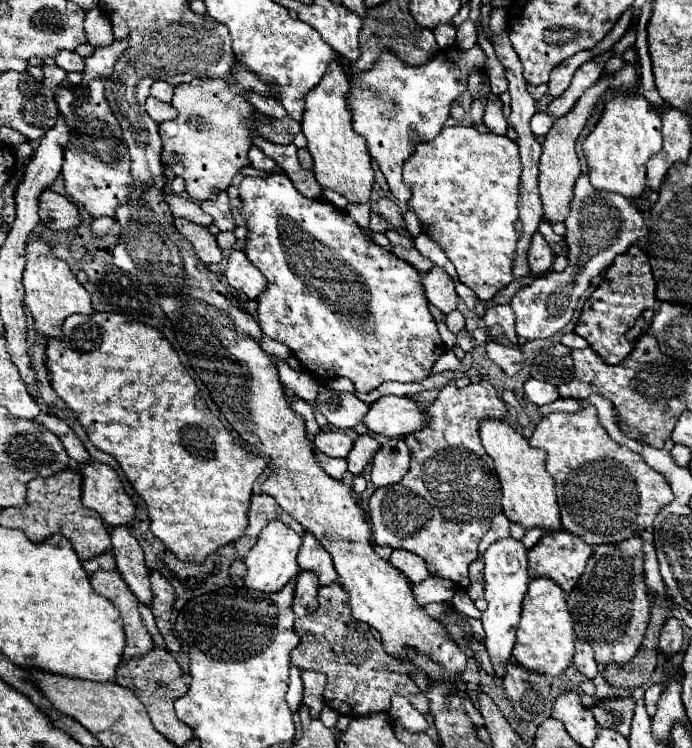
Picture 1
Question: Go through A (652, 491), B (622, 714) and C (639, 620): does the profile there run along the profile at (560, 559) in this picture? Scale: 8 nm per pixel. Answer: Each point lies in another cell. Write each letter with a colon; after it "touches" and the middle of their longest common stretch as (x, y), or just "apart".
A: touches (577, 537)
B: apart
C: touches (583, 571)

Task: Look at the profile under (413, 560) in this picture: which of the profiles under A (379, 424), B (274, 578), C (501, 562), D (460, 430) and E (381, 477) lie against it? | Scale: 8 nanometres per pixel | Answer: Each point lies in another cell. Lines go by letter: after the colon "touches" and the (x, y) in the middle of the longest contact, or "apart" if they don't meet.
A: apart
B: apart
C: apart
D: touches (417, 555)
E: apart

